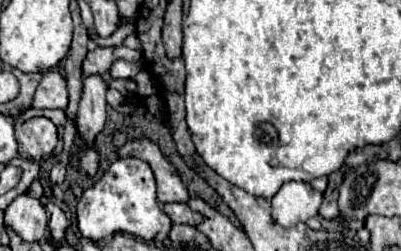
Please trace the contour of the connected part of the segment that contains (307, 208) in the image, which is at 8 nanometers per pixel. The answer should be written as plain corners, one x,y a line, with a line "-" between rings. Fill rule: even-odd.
286,182
278,194
272,198
272,218
284,226
292,228
298,222
306,222
318,216
322,204
322,194
316,192
306,182

